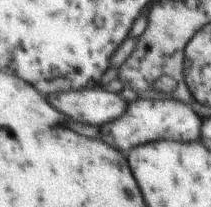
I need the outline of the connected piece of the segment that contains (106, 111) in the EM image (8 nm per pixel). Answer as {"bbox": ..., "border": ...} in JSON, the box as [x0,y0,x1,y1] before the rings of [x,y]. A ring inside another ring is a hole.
{"bbox":[46,85,127,125],"border":[[[98,85],[77,90],[60,90],[56,95],[46,95],[46,99],[64,117],[86,125],[106,123],[127,110],[127,102],[115,93],[99,89]]]}

